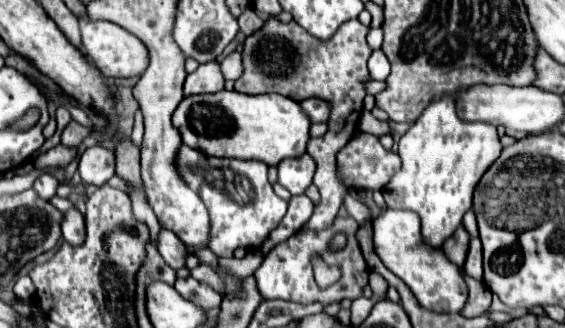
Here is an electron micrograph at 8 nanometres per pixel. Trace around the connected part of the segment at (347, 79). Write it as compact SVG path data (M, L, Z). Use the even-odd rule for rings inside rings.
M270 16L262 30L248 36L242 50L244 74L236 80L236 90L244 94L264 94L278 92L294 100L320 98L330 104L331 113L328 119L328 132L320 138L308 142L308 154L316 160L318 170L314 184L320 190L320 204L314 208L312 218L306 222L304 230L322 230L328 228L346 196L338 176L336 176L336 158L334 154L352 140L358 130L362 100L366 96L366 82L372 80L366 62L372 54L372 48L366 42L368 28L360 20L344 22L330 40L318 40L316 36L304 32L296 22L282 24Z

